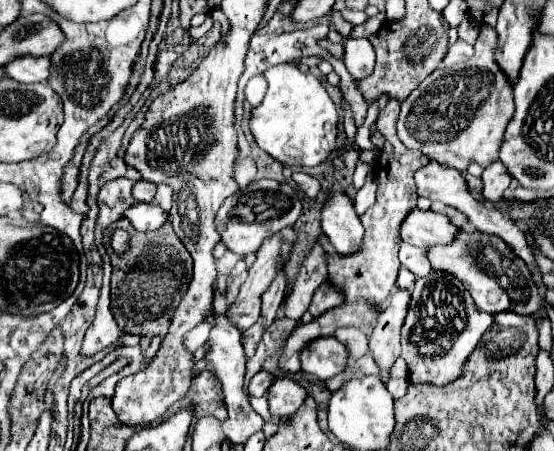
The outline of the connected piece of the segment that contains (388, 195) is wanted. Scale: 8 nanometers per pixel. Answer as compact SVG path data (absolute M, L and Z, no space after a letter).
M388 102L378 112L376 130L386 138L386 144L382 148L382 156L378 160L376 176L378 176L378 192L376 192L376 204L368 208L362 214L362 224L366 228L364 246L360 252L352 256L328 256L328 270L330 270L330 282L346 296L346 302L354 302L358 298L366 298L370 302L376 302L378 306L388 298L388 294L394 288L400 260L398 260L398 238L400 238L400 222L408 212L416 206L416 186L414 186L414 172L420 170L430 162L428 156L404 148L404 144L396 136L396 120L400 114L400 104Z

